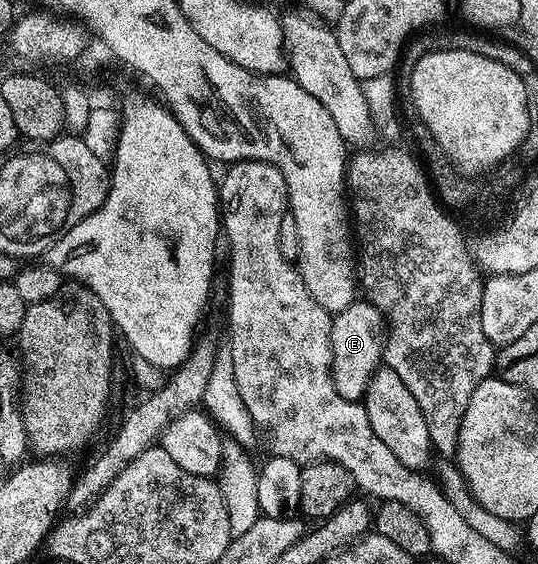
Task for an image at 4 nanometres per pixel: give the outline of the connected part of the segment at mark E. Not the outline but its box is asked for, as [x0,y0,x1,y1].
[329,299,383,402]

